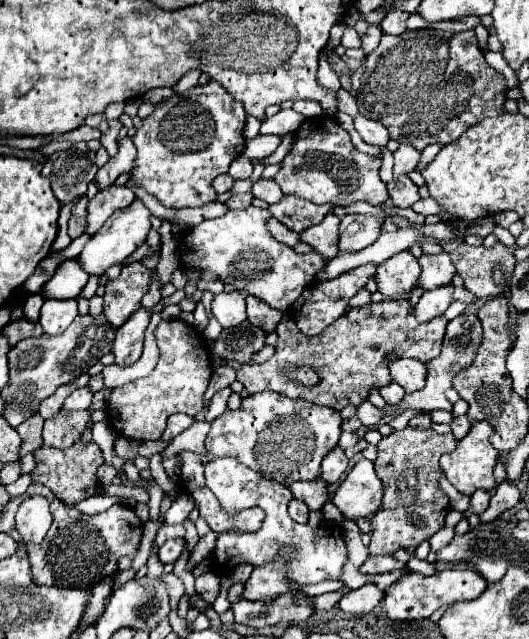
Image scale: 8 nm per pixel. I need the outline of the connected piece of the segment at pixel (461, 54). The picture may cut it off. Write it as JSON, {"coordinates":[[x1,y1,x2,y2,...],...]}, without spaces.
{"coordinates":[[417,30,403,32,401,36,383,36,379,46,367,56,367,68,361,76,361,88,357,92,359,112,371,120,381,122,393,140,407,142,417,150,433,142,455,142,467,128,481,122,487,116,503,112,507,84,487,62,477,44,475,32,465,30,459,34,441,30]]}

